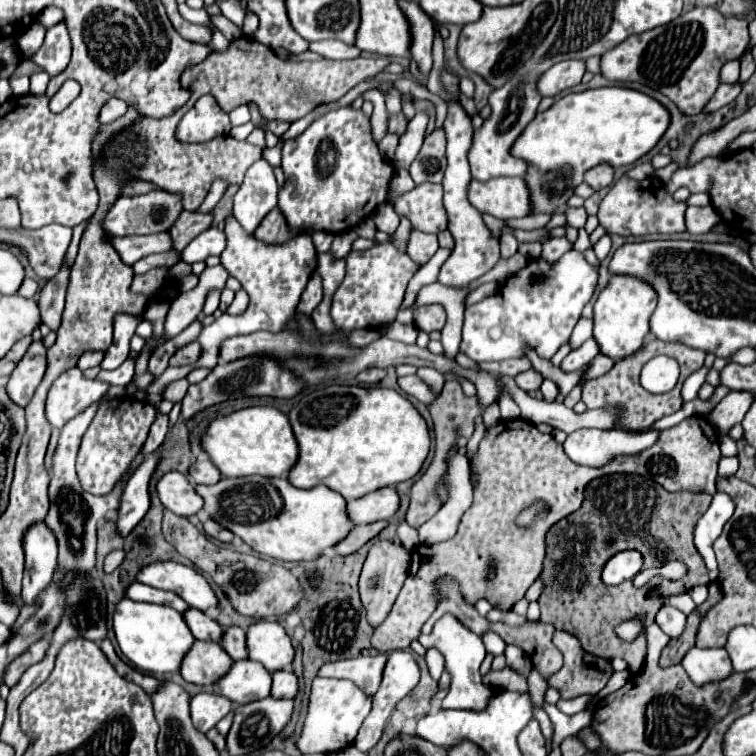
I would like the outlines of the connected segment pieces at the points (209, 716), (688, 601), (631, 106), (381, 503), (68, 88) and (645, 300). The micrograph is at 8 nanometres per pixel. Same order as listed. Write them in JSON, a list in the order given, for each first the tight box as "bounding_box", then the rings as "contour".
[{"bounding_box":[190,693,232,733],"contour":[[[198,693],[190,701],[190,713],[192,713],[192,723],[198,731],[206,733],[212,729],[224,715],[228,715],[232,709],[232,701],[226,697],[220,697],[216,693]]]},{"bounding_box":[666,593,696,615],"contour":[[[684,593],[684,595],[676,595],[676,597],[670,597],[670,599],[666,601],[666,605],[672,605],[672,607],[680,609],[680,611],[686,613],[686,615],[694,613],[694,609],[696,609],[696,603],[692,601],[692,597],[690,597],[688,593]]]},{"bounding_box":[512,87,670,213],"contour":[[[600,87],[556,99],[550,109],[534,117],[512,147],[512,155],[530,165],[524,181],[532,189],[532,213],[566,209],[566,199],[582,183],[586,169],[600,163],[612,167],[634,165],[662,139],[668,127],[670,111],[650,95],[634,89]]]},{"bounding_box":[348,487,400,525],"contour":[[[382,487],[360,499],[348,503],[348,515],[354,525],[374,523],[380,519],[392,519],[400,507],[400,495],[396,487]]]},{"bounding_box":[50,79,80,113],"contour":[[[69,79],[65,81],[61,89],[50,99],[50,110],[54,113],[63,111],[80,93],[80,85]]]},{"bounding_box":[594,277,656,359],"contour":[[[612,277],[594,303],[594,339],[602,355],[624,359],[632,355],[648,335],[648,319],[656,307],[656,293],[636,277]]]}]

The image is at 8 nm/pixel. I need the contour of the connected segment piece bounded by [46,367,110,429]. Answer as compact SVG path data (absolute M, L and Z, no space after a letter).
M78 367L64 371L50 387L46 399L46 419L52 427L60 429L66 421L70 421L80 409L94 403L100 395L108 391L108 383L88 381L82 377Z

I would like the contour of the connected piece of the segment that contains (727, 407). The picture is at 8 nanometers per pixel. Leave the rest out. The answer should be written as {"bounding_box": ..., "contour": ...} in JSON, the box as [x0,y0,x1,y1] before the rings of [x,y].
{"bounding_box":[708,391,752,435],"contour":[[[732,391],[728,393],[708,415],[710,425],[720,433],[720,435],[728,435],[728,431],[742,423],[748,407],[752,403],[752,395],[746,391]]]}

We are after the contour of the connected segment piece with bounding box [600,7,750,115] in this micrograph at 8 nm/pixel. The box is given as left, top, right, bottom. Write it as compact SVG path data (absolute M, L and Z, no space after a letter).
M694 7L692 11L680 15L676 21L640 35L632 35L620 45L616 45L614 49L610 49L610 53L604 53L600 59L600 71L602 77L610 81L638 81L648 87L654 87L666 97L670 97L680 111L684 111L686 115L696 115L706 107L706 103L720 87L722 65L730 59L738 59L748 47L748 43L750 43L750 35L748 35L748 23L744 19L724 17L712 7Z

